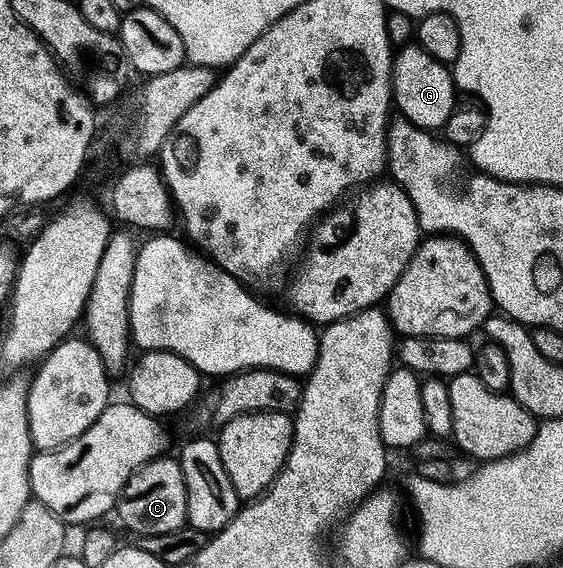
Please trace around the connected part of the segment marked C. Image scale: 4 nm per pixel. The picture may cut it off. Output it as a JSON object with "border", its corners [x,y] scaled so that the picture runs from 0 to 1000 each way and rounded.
{"border":[[[286,803],[249,820],[220,854],[220,863],[202,893],[213,903],[215,919],[242,944],[286,944],[288,937],[309,937],[334,917],[334,875],[327,833],[311,805]]]}

